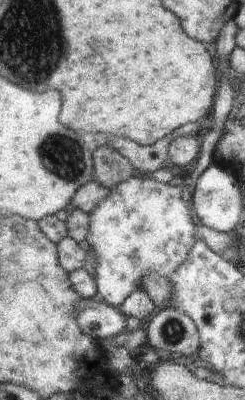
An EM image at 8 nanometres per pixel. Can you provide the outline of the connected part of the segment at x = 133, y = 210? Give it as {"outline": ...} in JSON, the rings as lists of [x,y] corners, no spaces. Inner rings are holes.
{"outline":[[[137,174],[129,181],[123,182],[99,203],[97,209],[89,215],[89,235],[83,241],[84,249],[90,248],[97,261],[96,271],[92,271],[99,288],[99,299],[110,306],[120,308],[120,305],[132,295],[132,291],[142,289],[142,283],[148,274],[156,273],[170,278],[181,267],[193,251],[194,221],[192,213],[182,197],[183,186],[158,183],[148,174]]]}

